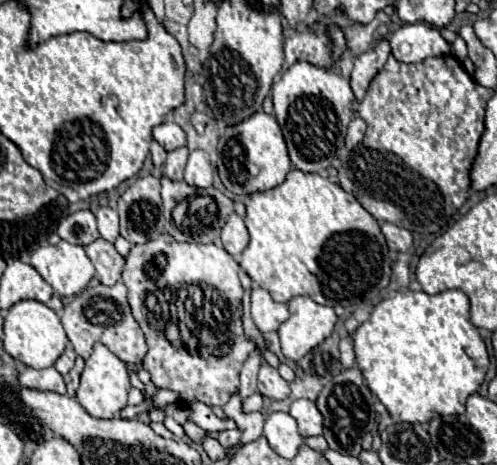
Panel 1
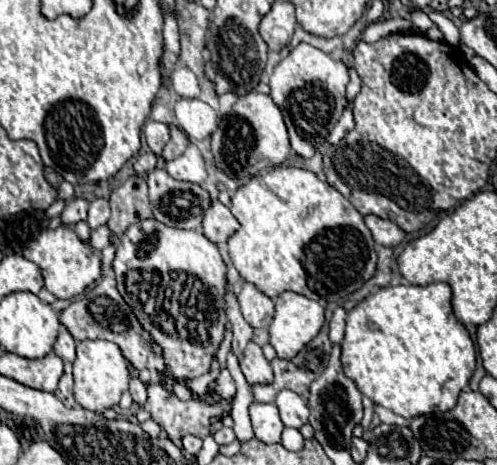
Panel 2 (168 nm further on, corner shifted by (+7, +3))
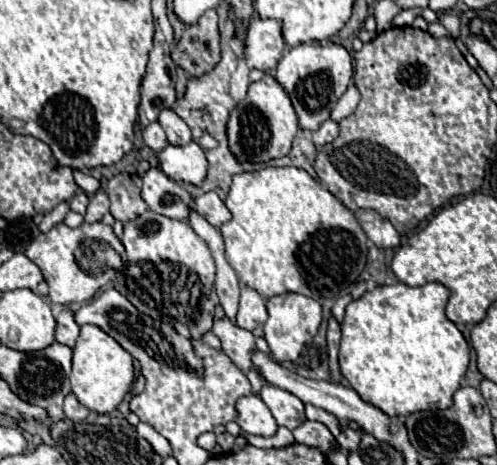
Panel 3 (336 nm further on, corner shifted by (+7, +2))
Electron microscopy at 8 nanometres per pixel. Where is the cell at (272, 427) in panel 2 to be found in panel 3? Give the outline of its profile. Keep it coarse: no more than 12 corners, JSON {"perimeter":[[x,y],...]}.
{"perimeter":[[259,396],[237,400],[237,424],[255,436],[273,436],[277,422]]}

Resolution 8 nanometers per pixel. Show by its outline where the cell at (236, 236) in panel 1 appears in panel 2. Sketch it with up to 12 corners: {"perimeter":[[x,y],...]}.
{"perimeter":[[219,199],[203,215],[205,237],[225,243],[239,223]]}

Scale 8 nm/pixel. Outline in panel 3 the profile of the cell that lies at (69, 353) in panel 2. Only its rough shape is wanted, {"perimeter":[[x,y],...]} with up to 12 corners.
{"perimeter":[[69,310],[57,316],[55,340],[73,348],[79,326]]}

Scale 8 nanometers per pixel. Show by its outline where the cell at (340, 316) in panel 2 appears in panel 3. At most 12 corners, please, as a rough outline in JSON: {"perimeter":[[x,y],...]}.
{"perimeter":[[341,296],[331,308],[331,316],[341,322],[351,296]]}

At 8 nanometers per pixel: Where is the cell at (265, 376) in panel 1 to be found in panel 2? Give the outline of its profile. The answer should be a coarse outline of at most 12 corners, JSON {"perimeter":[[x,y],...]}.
{"perimeter":[[249,341],[239,361],[251,385],[271,383],[273,371],[261,347]]}

